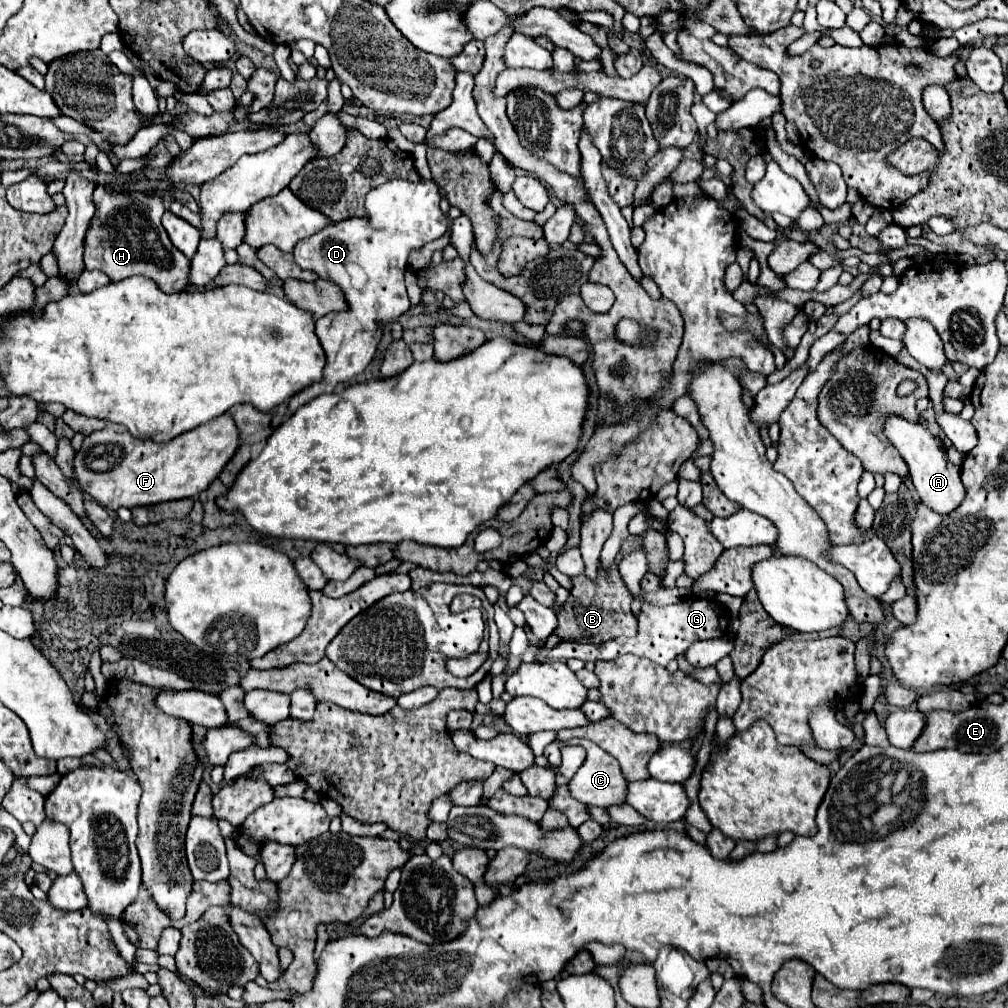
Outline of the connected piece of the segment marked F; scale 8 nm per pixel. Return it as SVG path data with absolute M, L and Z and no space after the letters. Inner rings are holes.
M229 413L171 439L171 443L147 443L135 439L125 427L107 425L85 437L81 451L75 455L75 481L109 511L187 497L197 499L219 477L237 449L239 433ZM95 461L103 461L103 469L95 469Z

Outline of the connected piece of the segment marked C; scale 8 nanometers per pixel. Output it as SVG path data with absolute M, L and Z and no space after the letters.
M579 739L587 749L587 759L575 777L569 781L569 791L575 799L593 807L623 805L627 797L627 781L615 757L587 739Z

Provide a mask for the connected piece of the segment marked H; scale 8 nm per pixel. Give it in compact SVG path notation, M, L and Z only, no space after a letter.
M97 193L95 195L97 213L91 231L85 239L85 267L99 269L111 277L111 281L121 281L133 275L143 275L153 279L165 293L181 293L191 287L189 267L191 261L171 245L167 231L161 225L161 215L165 211L163 199L159 195L123 195L123 193Z

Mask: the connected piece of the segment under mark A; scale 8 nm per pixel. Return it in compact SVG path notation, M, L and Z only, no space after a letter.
M887 415L883 421L883 433L891 441L891 445L901 453L905 463L909 465L909 477L911 477L921 501L927 503L927 507L931 507L933 511L939 511L939 513L947 513L947 511L953 511L963 501L965 491L963 491L963 483L959 479L961 469L955 467L953 463L949 463L949 459L945 455L945 445L941 443L941 439L933 437L923 423L919 423L919 421L911 423L911 421L903 419L901 415Z

